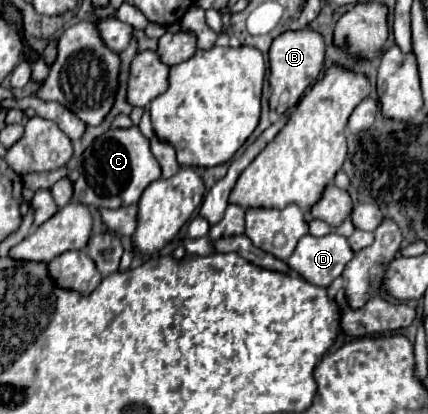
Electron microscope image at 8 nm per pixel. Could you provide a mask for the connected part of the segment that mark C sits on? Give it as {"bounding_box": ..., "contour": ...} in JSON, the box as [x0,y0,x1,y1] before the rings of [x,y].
{"bounding_box":[74,127,162,209],"contour":[[[112,127],[94,139],[94,143],[80,157],[78,173],[80,177],[74,183],[74,201],[100,209],[118,209],[138,203],[142,191],[162,175],[160,163],[152,155],[148,139],[140,133],[138,127]]]}

